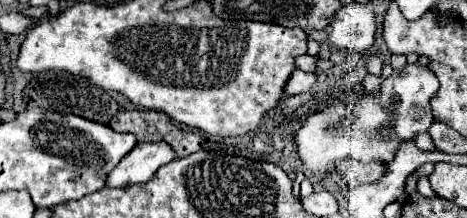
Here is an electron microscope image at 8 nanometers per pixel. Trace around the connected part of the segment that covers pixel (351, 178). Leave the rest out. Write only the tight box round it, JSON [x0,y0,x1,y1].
[338,160,386,188]

